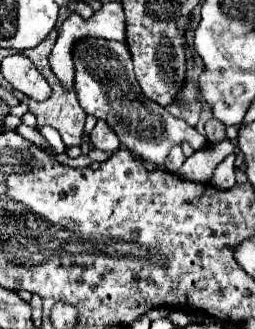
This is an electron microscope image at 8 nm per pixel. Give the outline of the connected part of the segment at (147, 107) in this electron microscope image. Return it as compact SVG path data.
M85 38L75 46L73 62L75 90L81 108L95 118L107 120L107 124L111 124L113 132L119 136L121 144L133 154L137 154L137 158L141 158L149 168L167 172L165 160L175 144L189 142L191 146L205 146L205 136L201 136L193 126L189 126L181 118L175 118L167 112L167 108L143 96L133 72L131 52L125 42Z

